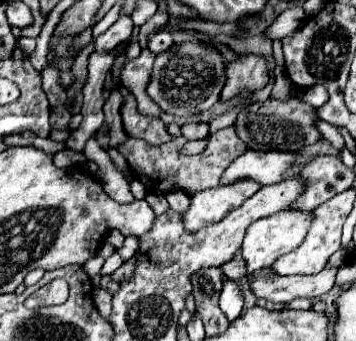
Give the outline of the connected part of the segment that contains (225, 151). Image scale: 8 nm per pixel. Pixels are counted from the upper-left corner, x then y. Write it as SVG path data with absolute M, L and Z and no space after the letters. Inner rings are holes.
M226 127L226 129L220 129L218 133L214 133L210 137L206 151L200 155L194 155L194 157L180 155L180 149L184 143L186 143L186 137L174 137L170 143L166 143L162 147L154 147L154 145L146 145L146 141L134 141L134 137L128 137L126 143L120 145L120 153L126 157L132 175L136 179L140 179L150 193L152 191L168 193L174 189L186 189L190 193L198 193L202 189L218 187L218 181L220 181L222 173L226 171L226 167L246 151L246 145L240 141L234 127Z

